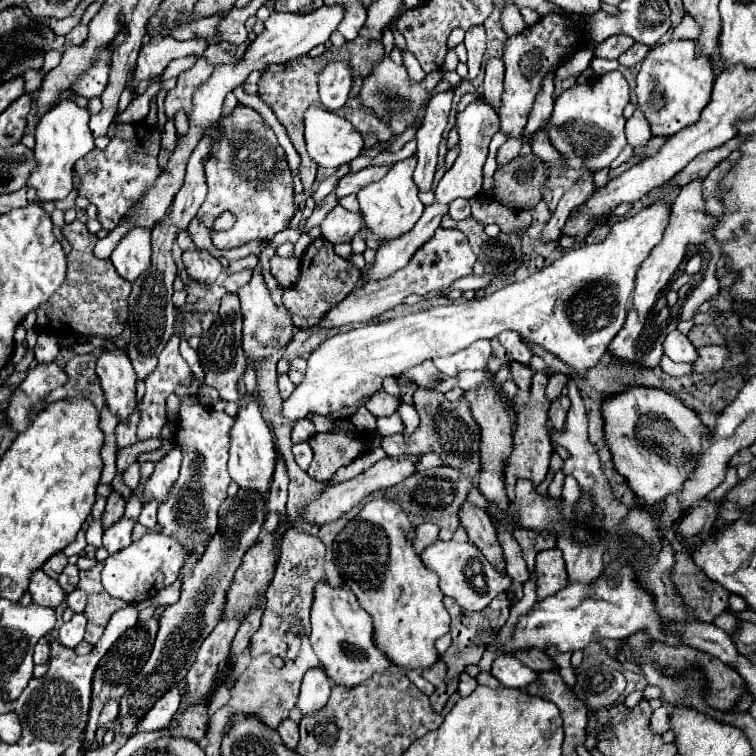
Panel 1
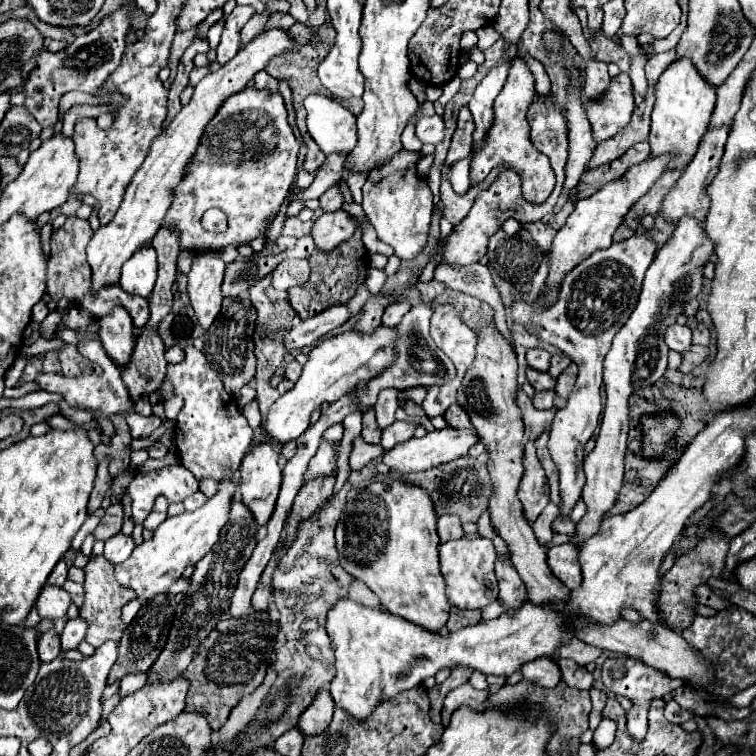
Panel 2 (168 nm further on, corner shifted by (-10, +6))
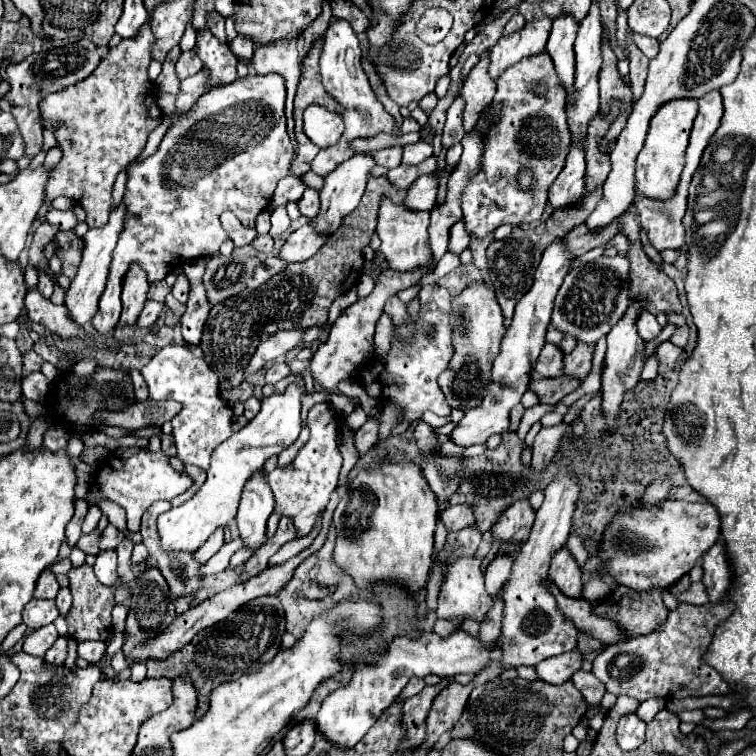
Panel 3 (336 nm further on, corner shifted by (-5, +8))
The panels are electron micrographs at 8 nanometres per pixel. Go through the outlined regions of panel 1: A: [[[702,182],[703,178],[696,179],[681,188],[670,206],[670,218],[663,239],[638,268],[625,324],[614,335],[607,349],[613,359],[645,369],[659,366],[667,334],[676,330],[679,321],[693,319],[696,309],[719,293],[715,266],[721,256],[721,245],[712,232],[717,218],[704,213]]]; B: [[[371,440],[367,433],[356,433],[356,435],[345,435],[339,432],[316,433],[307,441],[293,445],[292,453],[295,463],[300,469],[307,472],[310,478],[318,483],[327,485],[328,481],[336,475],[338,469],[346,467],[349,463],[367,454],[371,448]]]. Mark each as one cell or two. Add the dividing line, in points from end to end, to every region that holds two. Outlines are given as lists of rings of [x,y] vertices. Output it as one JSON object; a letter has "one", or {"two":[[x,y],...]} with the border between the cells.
{"A":"one","B":{"two":[[308,440],[308,445],[312,451],[312,458],[306,469],[307,471]]}}

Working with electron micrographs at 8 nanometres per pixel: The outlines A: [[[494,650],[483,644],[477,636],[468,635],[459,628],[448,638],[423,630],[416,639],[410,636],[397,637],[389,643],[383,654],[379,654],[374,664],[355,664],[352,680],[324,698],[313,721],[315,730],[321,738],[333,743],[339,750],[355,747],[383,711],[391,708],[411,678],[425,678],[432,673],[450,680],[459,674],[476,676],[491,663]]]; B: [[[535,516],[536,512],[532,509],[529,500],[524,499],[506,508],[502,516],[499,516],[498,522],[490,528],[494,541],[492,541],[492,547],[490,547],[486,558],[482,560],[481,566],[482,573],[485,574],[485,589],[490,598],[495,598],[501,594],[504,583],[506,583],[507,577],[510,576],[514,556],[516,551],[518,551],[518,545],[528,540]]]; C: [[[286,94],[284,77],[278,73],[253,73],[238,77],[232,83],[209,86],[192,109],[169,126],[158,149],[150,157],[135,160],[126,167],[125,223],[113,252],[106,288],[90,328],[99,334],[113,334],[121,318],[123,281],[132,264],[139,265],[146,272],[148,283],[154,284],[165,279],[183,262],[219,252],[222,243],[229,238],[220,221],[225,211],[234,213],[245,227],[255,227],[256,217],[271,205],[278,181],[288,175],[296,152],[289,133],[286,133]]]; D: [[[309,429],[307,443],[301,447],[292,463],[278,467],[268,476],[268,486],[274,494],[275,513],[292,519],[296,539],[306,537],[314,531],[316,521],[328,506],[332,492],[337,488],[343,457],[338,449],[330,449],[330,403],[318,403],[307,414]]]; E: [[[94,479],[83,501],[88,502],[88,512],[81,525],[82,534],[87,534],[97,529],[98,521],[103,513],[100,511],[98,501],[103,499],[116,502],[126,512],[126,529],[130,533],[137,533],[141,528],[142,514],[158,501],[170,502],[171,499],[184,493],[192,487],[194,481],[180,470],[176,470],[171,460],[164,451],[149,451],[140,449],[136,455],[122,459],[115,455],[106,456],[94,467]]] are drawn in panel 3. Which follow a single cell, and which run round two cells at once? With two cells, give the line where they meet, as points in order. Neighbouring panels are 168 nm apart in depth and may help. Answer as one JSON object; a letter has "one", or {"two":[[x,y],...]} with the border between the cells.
{"A":"one","B":{"two":[[513,556],[511,554],[498,554],[489,563],[485,574]]},"C":"one","D":"one","E":"one"}

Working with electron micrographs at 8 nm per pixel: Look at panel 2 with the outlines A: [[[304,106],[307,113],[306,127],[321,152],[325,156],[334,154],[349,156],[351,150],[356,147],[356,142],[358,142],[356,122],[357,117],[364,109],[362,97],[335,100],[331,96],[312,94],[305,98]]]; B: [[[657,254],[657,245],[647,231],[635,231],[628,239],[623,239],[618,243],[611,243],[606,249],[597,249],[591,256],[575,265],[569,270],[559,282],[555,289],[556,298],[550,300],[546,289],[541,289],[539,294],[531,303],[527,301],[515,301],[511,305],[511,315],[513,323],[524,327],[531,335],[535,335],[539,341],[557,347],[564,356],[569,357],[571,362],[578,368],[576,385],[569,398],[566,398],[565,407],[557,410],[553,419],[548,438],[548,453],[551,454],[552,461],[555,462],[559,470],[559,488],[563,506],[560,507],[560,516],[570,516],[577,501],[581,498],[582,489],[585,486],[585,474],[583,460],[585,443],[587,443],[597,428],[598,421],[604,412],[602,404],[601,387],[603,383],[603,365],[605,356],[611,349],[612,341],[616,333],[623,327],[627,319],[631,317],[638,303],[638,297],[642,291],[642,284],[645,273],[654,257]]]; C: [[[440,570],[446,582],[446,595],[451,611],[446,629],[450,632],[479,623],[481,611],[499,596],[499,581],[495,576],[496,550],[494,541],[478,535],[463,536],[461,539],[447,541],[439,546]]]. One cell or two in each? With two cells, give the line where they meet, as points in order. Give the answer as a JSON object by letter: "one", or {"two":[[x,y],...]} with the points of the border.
{"A":{"two":[[339,99],[347,108],[356,117]]},"B":"one","C":{"two":[[452,606],[466,609],[479,610]]}}

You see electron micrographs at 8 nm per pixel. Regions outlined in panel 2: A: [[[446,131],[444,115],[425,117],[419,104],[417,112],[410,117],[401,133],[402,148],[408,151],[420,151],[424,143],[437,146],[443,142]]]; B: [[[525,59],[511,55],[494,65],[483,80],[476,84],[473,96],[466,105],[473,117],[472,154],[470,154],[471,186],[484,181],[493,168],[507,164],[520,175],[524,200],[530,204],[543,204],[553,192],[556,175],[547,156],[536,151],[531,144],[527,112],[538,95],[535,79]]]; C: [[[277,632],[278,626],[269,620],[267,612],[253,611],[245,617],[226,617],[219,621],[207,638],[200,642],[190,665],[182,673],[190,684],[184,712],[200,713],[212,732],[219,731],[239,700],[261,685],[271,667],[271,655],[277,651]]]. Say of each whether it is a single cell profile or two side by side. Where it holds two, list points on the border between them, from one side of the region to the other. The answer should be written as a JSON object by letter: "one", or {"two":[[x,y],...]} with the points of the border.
{"A":{"two":[[423,115],[415,123],[414,128],[414,134],[423,143]]},"B":{"two":[[509,58],[507,75],[494,99],[493,119],[486,132],[483,146],[470,159]]},"C":"one"}

